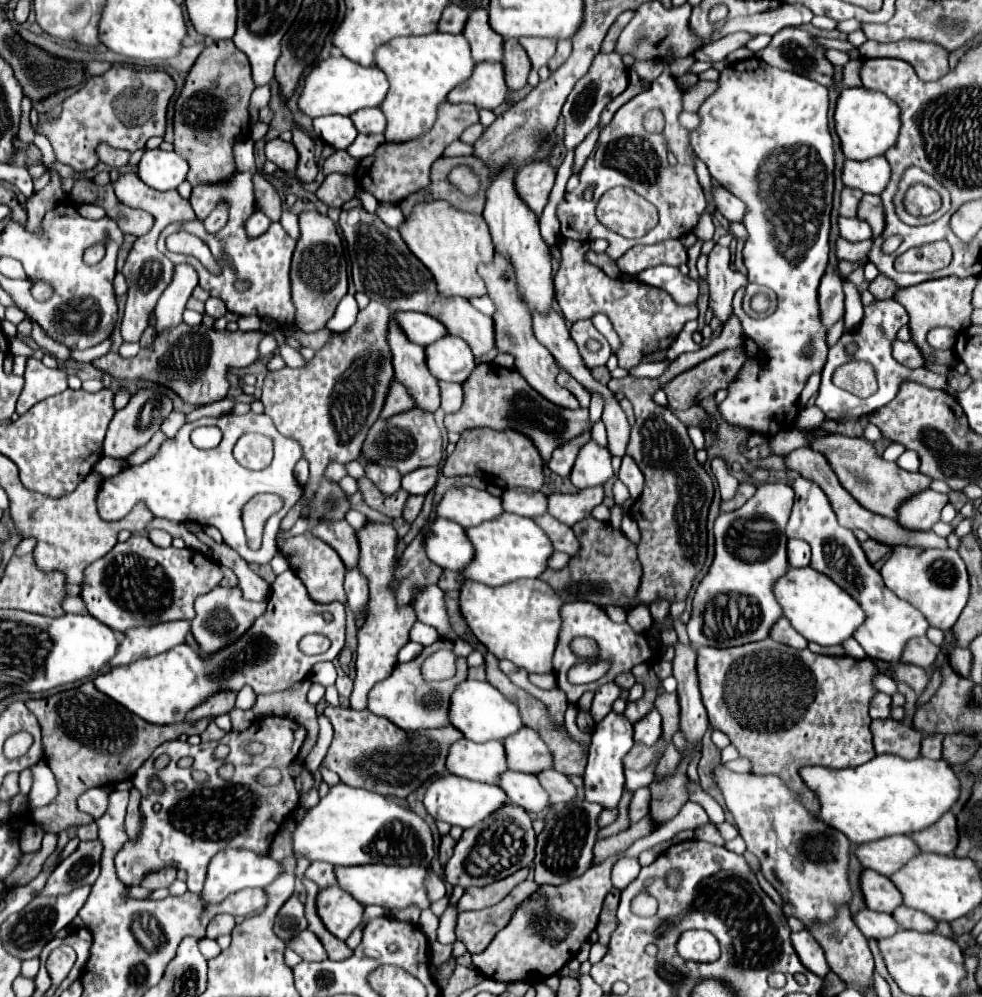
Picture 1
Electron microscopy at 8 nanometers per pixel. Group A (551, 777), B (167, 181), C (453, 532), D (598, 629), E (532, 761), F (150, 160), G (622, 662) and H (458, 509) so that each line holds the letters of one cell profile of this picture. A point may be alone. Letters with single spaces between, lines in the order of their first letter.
A
B F
C
D G
E
H

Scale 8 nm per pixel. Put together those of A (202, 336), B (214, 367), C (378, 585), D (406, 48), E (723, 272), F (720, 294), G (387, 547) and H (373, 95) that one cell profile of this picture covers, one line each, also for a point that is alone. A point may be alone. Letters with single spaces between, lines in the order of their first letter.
A B
C G
D
E F
H

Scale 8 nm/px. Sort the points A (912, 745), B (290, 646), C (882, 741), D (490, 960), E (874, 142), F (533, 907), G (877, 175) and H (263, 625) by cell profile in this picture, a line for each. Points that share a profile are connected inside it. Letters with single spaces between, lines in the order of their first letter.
A C
B H
D F
E
G

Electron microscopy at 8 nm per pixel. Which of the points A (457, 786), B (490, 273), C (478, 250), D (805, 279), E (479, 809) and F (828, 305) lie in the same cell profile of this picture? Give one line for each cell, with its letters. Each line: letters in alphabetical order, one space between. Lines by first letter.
A E
B
C
D
F

